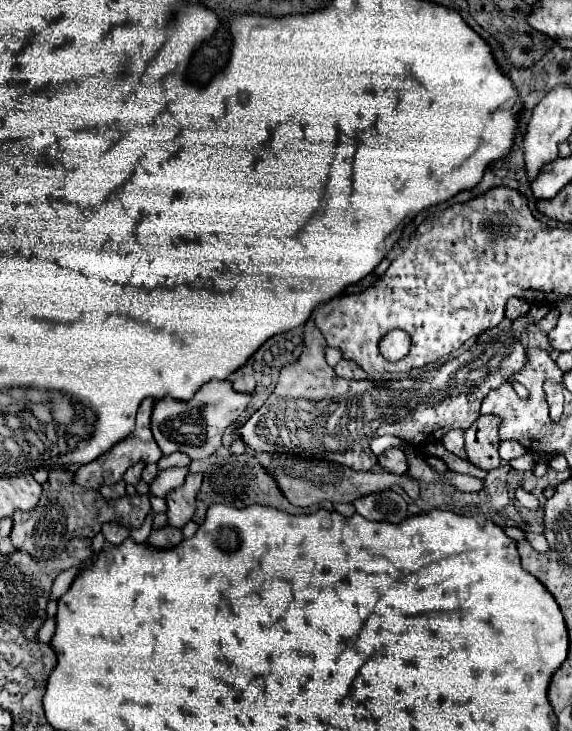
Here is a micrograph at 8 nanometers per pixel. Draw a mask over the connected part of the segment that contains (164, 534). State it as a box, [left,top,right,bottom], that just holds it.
[147,525,183,549]

